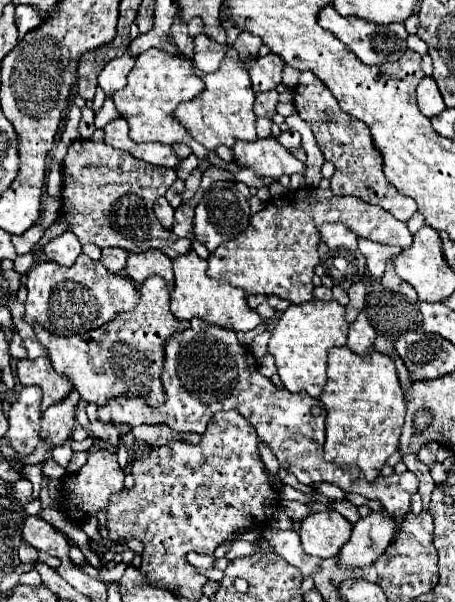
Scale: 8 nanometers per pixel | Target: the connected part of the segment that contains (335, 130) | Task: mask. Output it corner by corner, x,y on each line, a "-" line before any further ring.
303,71
297,87
293,89
293,101
301,119
305,119
317,139
317,145
327,161
335,165
335,173
331,177
331,191
335,195
353,195
365,203
379,205
385,211
391,211
399,221
409,221
417,211
417,203
405,195
401,195
383,175
383,159
381,153
373,147
373,139
369,129
341,111
339,103
331,95
331,91
309,71

